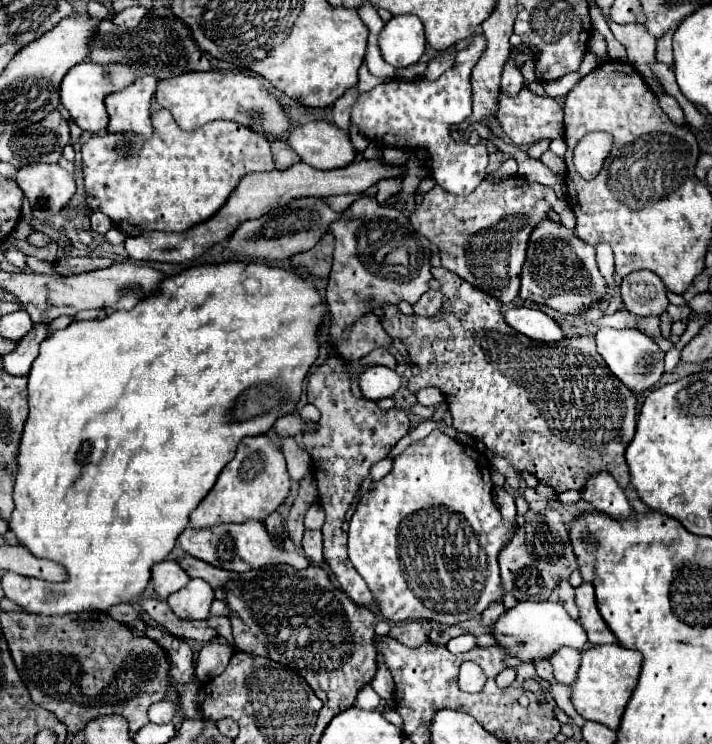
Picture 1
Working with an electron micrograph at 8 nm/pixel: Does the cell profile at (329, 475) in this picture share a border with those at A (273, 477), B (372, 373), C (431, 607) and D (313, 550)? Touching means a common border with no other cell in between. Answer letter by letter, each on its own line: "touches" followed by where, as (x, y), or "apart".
A: apart
B: touches (370, 399)
C: touches (358, 572)
D: touches (321, 546)

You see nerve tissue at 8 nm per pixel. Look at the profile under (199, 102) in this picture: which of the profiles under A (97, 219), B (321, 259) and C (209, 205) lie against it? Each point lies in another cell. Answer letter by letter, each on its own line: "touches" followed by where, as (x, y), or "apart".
A: apart
B: apart
C: touches (213, 121)

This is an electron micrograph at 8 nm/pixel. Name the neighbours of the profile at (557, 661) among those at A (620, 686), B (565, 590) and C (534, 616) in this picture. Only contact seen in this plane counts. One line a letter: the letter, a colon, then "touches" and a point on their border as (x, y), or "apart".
A: touches (577, 669)
B: apart
C: touches (560, 648)

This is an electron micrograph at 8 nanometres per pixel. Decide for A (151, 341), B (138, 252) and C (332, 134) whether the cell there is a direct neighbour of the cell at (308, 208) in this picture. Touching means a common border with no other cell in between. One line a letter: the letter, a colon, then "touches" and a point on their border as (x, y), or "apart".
A: touches (260, 260)
B: touches (271, 209)
C: apart

